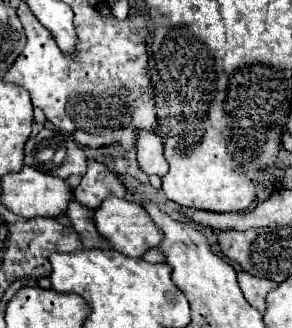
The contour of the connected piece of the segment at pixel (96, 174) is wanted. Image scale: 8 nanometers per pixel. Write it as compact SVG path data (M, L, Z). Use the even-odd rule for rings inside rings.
M89 160L89 170L83 176L81 184L75 188L75 200L91 210L99 208L101 202L109 196L125 198L125 194L127 188L119 180L119 176L97 160Z

